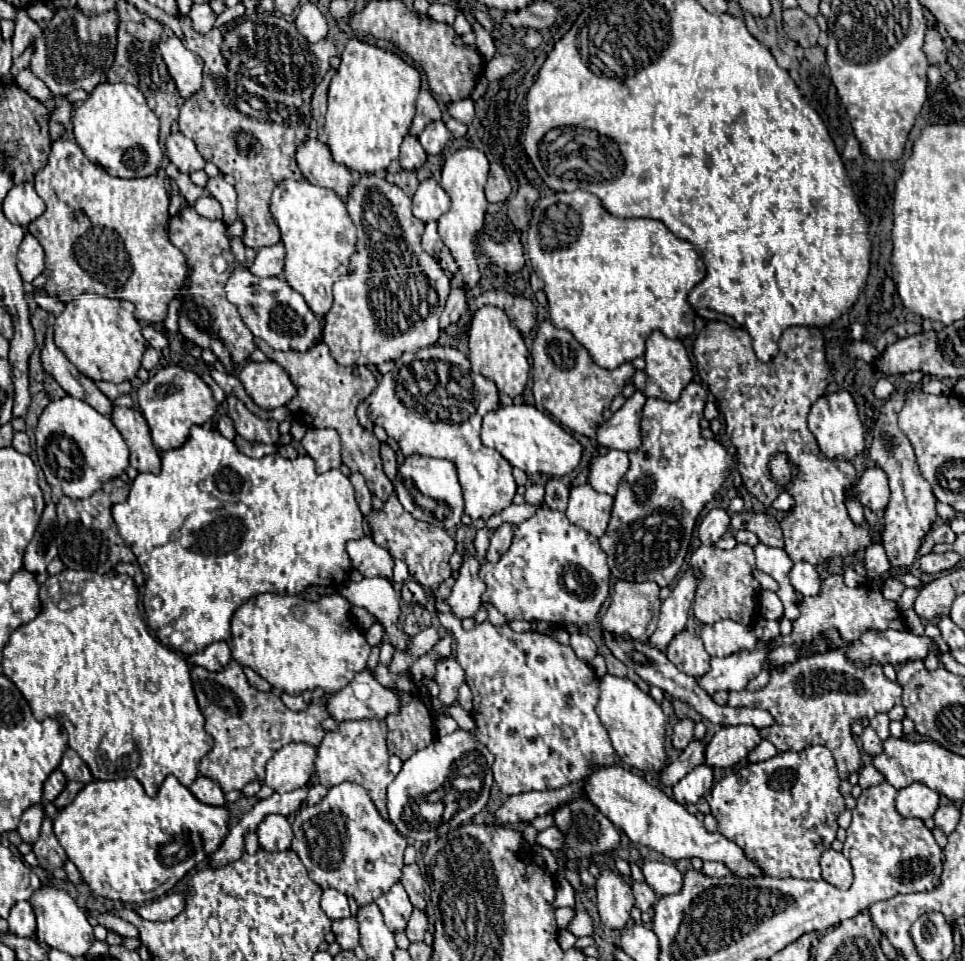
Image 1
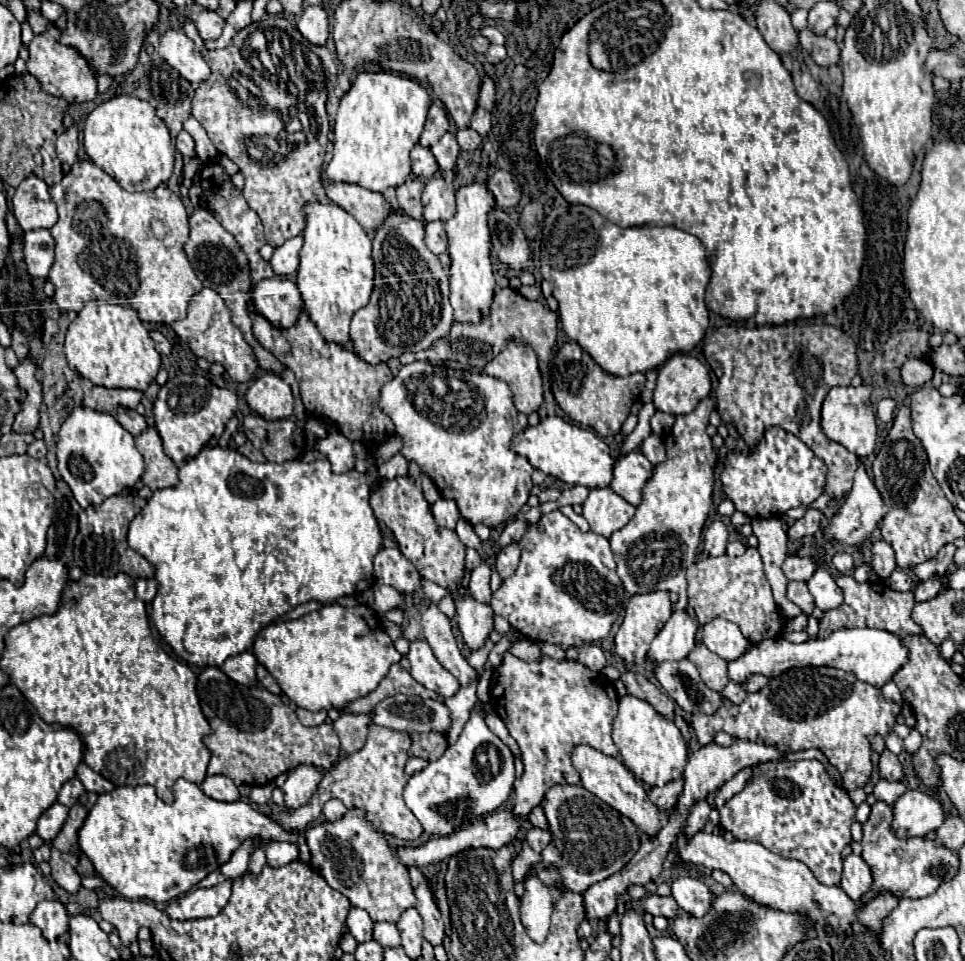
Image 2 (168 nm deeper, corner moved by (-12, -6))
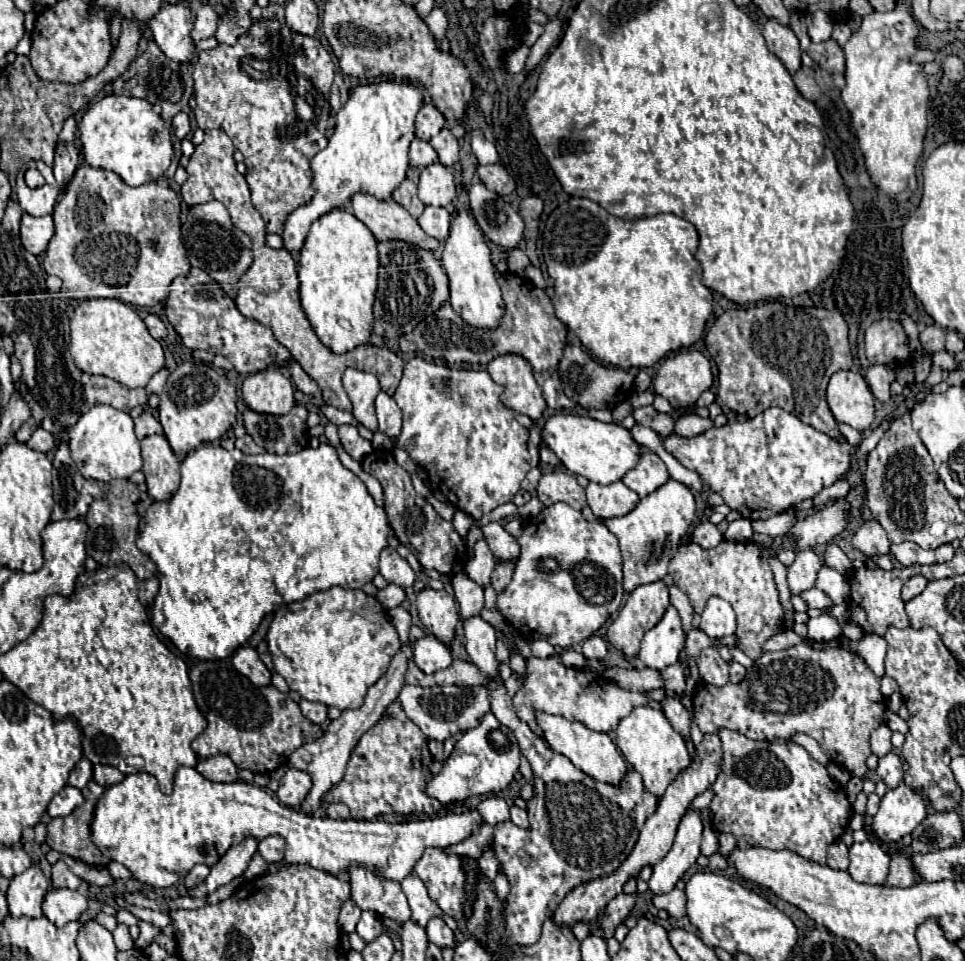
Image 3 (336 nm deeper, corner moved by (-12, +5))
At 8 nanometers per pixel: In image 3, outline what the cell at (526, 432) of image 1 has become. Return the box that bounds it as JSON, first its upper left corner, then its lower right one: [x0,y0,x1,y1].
[540,413,640,485]

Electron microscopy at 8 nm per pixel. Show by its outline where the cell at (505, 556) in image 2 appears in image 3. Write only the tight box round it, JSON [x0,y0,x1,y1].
[492,561,514,593]

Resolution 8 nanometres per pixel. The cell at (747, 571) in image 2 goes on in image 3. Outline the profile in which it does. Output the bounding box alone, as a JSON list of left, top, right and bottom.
[670,541,784,659]

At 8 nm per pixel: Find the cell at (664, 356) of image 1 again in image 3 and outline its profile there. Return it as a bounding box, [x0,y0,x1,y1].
[654,351,712,409]

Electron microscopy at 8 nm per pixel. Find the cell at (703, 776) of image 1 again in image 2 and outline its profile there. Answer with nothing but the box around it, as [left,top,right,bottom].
[682,800,712,838]

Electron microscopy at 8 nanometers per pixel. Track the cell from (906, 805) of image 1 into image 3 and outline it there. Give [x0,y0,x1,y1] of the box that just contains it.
[872,781,928,841]

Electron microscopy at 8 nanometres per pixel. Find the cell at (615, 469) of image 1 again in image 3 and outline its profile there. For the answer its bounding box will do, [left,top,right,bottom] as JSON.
[622,451,668,497]

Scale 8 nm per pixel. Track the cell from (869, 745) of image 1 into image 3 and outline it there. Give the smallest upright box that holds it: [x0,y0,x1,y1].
[876,751,904,789]

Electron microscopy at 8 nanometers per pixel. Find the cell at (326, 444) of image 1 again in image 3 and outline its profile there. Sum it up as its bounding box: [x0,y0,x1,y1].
[338,425,372,461]

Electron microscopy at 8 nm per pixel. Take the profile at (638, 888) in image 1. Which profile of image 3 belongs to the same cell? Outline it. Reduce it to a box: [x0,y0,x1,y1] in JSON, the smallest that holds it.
[652,889,686,919]

